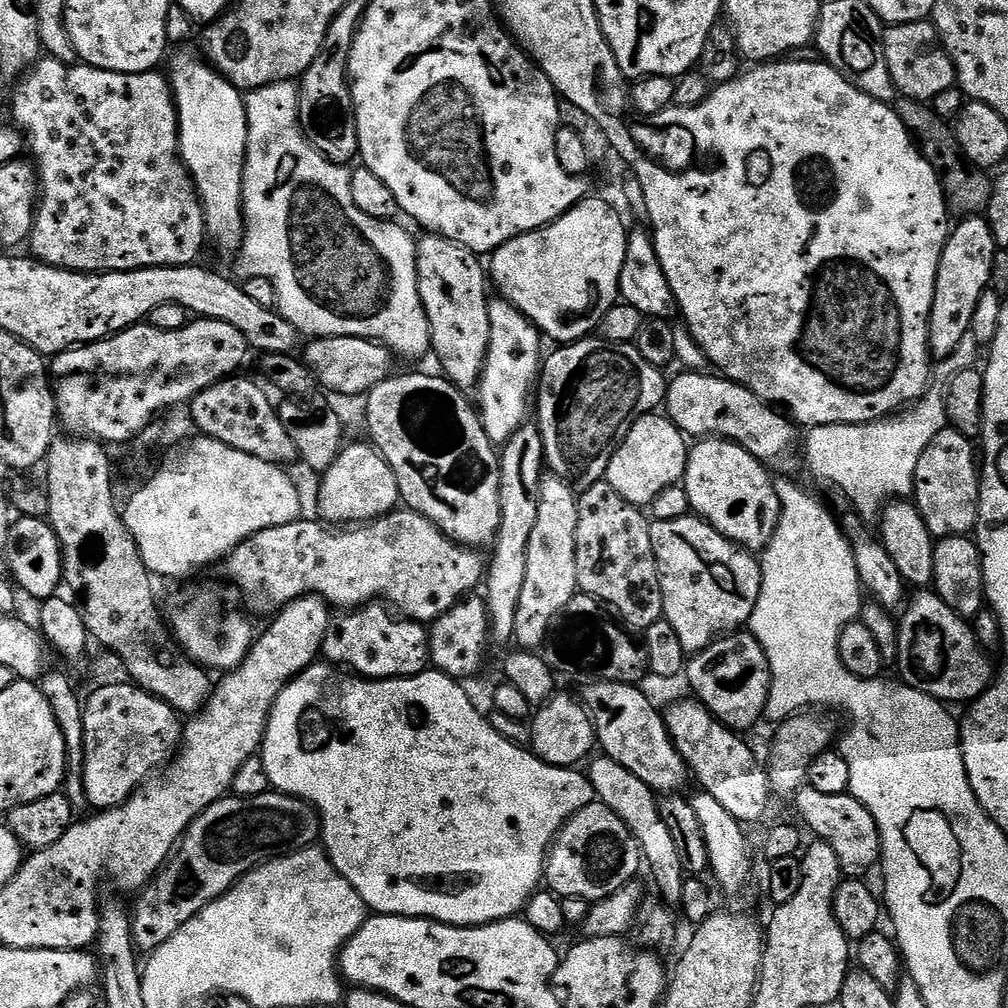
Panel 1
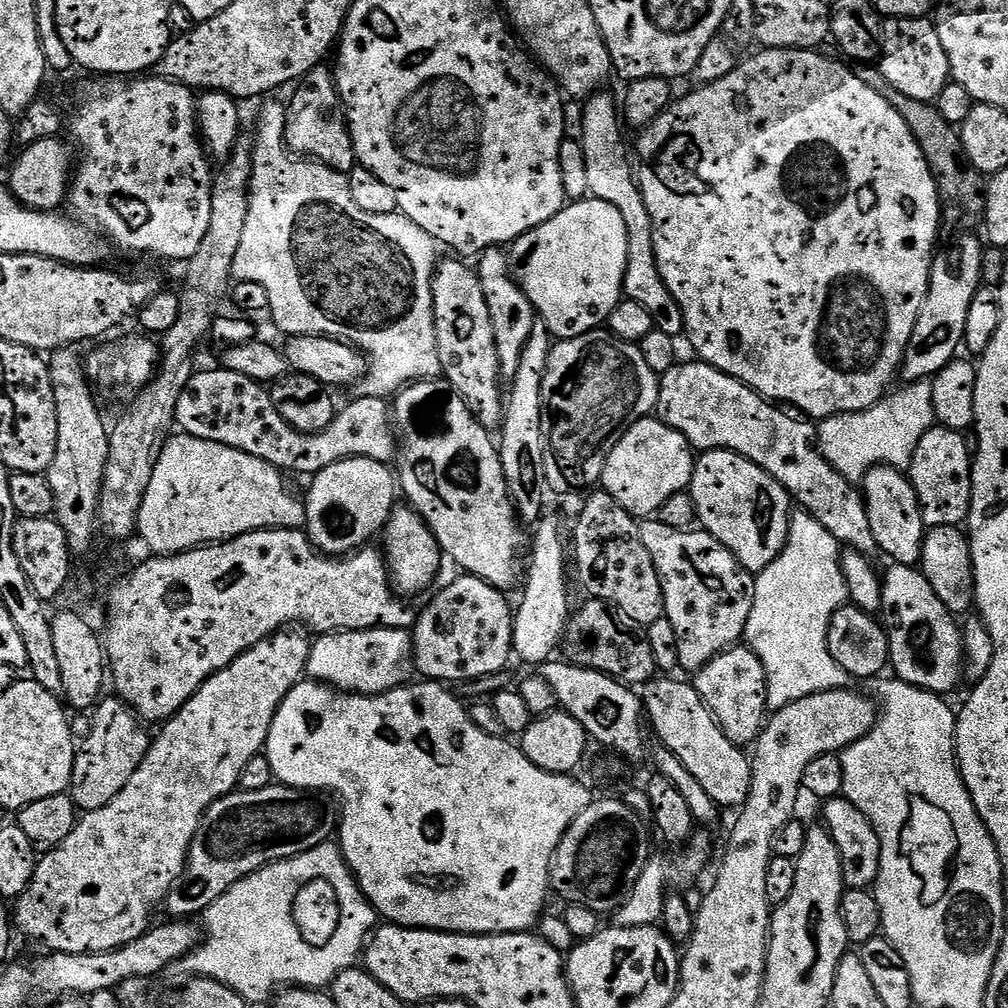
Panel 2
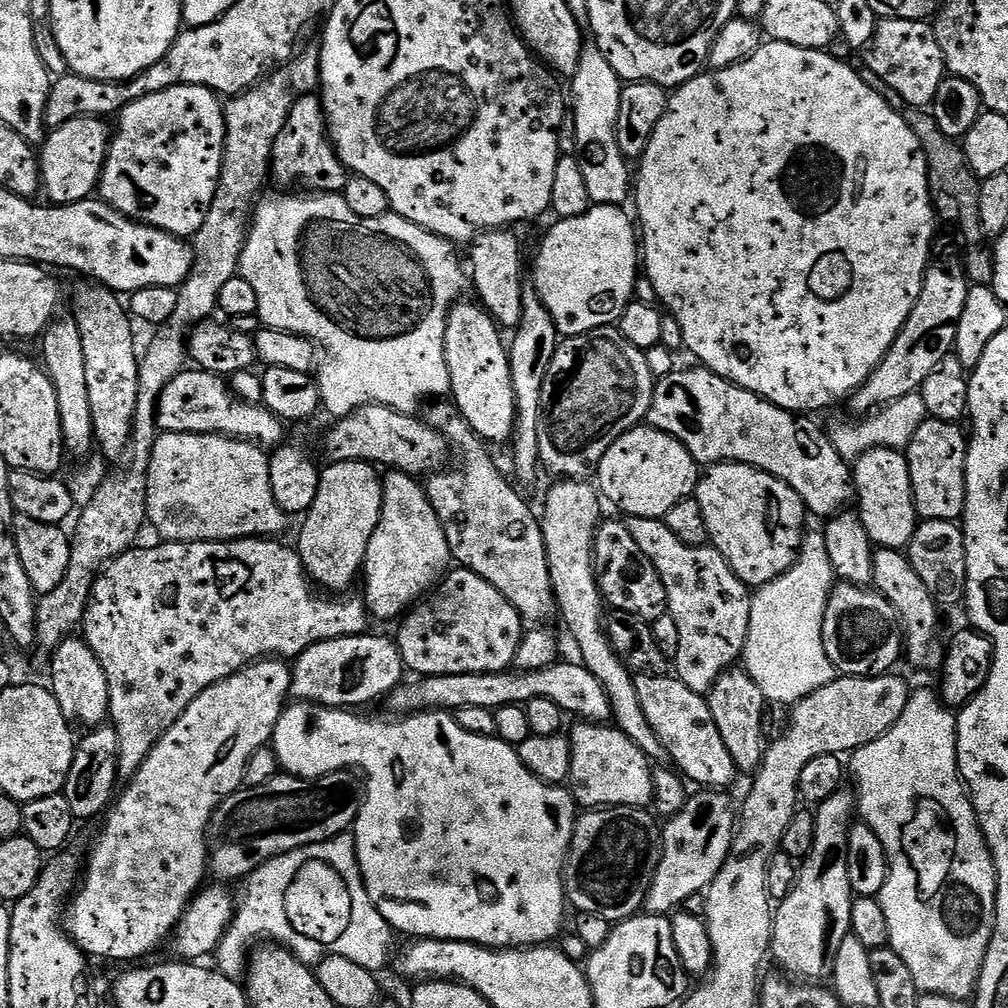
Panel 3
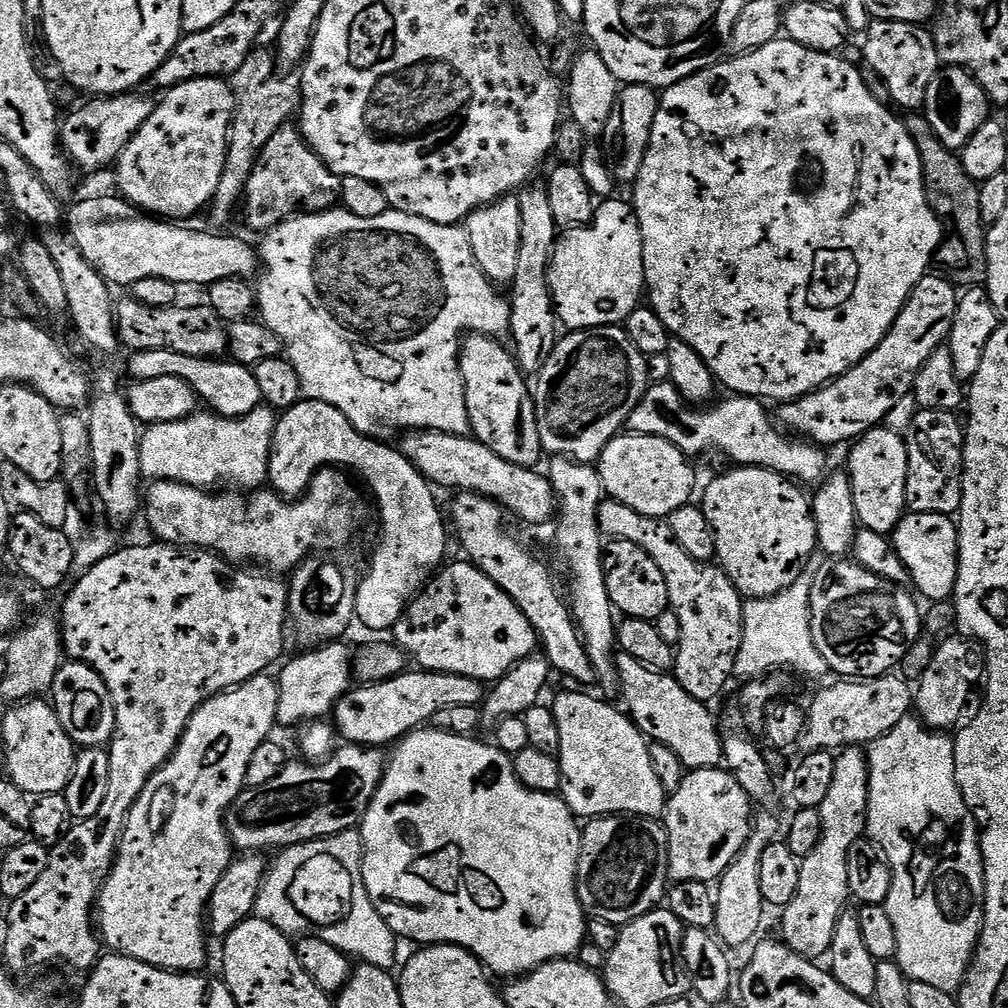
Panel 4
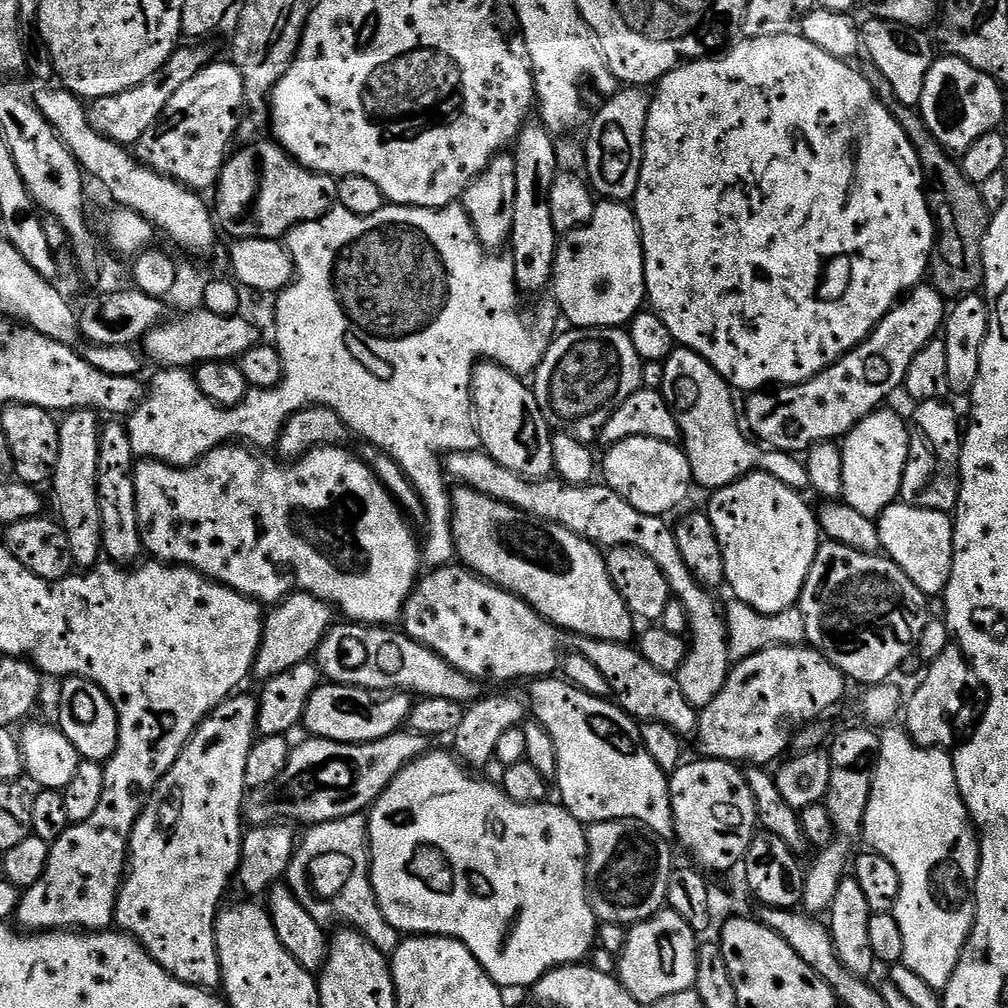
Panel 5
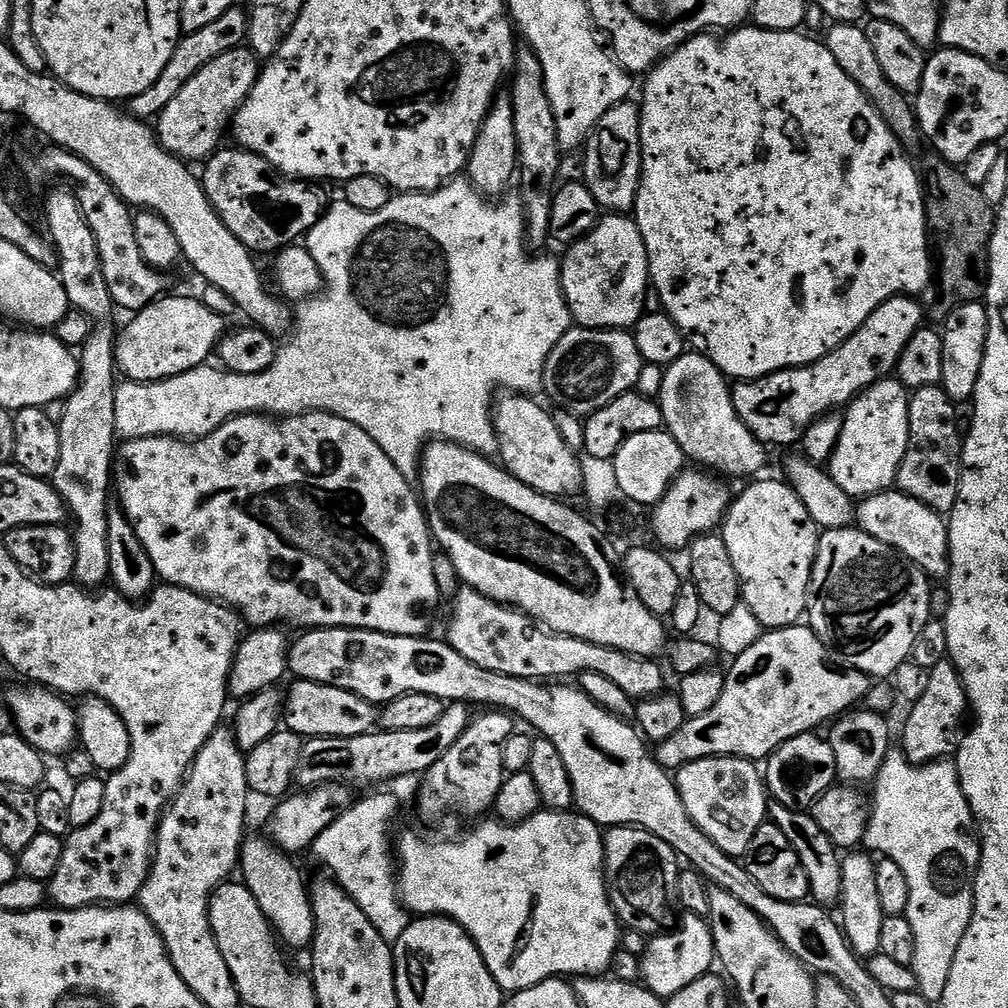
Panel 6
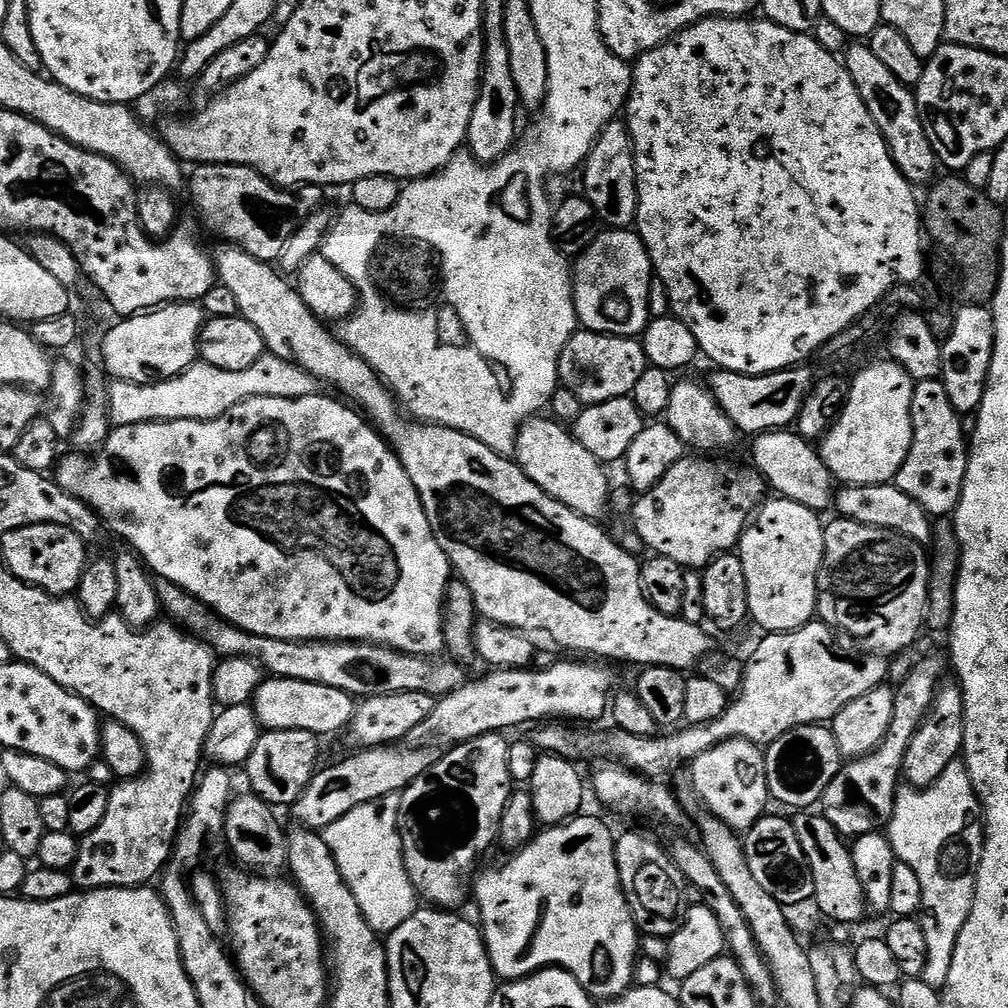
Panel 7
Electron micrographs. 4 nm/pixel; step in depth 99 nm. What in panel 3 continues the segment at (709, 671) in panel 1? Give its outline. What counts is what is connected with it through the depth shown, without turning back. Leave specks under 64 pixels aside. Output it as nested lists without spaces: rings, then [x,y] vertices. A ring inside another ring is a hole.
[[[733,666],[723,672],[714,682],[714,686],[706,694],[710,714],[714,714],[714,726],[718,726],[718,734],[722,734],[722,742],[726,750],[730,750],[730,758],[734,758],[737,773],[755,773],[764,761],[764,708],[766,701],[762,690],[750,678],[750,674],[743,667]]]

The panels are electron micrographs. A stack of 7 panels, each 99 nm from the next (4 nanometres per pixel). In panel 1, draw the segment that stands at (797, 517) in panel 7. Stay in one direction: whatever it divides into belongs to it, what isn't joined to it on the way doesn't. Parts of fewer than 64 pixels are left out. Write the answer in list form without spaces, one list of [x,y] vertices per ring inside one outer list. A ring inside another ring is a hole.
[[[700,438],[691,445],[686,474],[682,481],[690,498],[691,511],[714,530],[718,530],[718,534],[722,534],[727,540],[733,540],[753,554],[763,553],[767,548],[780,517],[780,499],[776,494],[776,486],[773,477],[768,477],[764,468],[767,467],[761,461],[734,442],[719,438]]]

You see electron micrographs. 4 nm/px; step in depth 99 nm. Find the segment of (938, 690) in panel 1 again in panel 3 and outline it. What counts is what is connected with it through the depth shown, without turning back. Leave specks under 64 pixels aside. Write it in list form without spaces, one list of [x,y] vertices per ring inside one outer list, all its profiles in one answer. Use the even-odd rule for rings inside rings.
[[[876,548],[872,553],[875,591],[892,603],[902,633],[902,652],[916,668],[924,672],[939,673],[944,665],[945,645],[936,639],[940,636],[940,616],[936,600],[930,594],[926,582],[918,578],[912,563],[903,551],[895,548]]]

